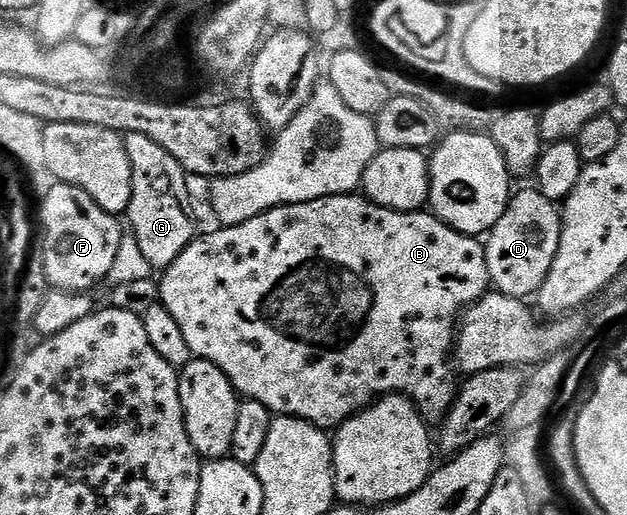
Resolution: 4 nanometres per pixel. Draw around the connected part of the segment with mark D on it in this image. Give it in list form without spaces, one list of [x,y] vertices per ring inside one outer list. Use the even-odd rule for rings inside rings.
[[[538,189],[530,190],[523,191],[520,195],[519,192],[512,194],[511,204],[505,209],[501,221],[497,221],[497,225],[485,239],[487,268],[494,290],[500,291],[502,295],[521,300],[526,300],[527,295],[534,296],[545,281],[545,277],[553,265],[553,257],[557,257],[559,238],[563,232],[560,208],[549,202]]]

